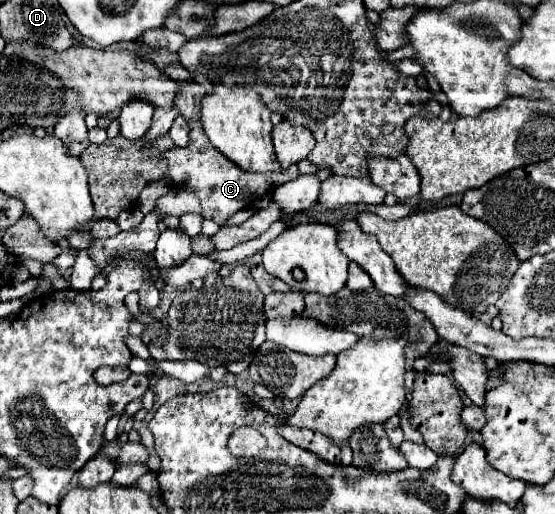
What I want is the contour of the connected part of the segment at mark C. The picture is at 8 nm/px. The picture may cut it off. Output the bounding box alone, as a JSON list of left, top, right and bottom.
[163,83,273,225]

